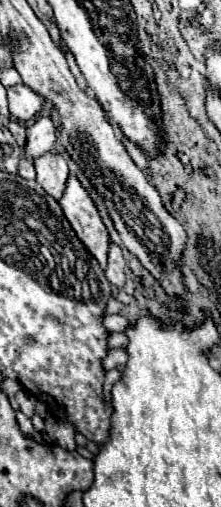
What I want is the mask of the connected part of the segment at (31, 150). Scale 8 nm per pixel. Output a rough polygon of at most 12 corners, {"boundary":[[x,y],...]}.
{"boundary":[[42,116],[28,128],[26,158],[52,150],[56,128]]}

